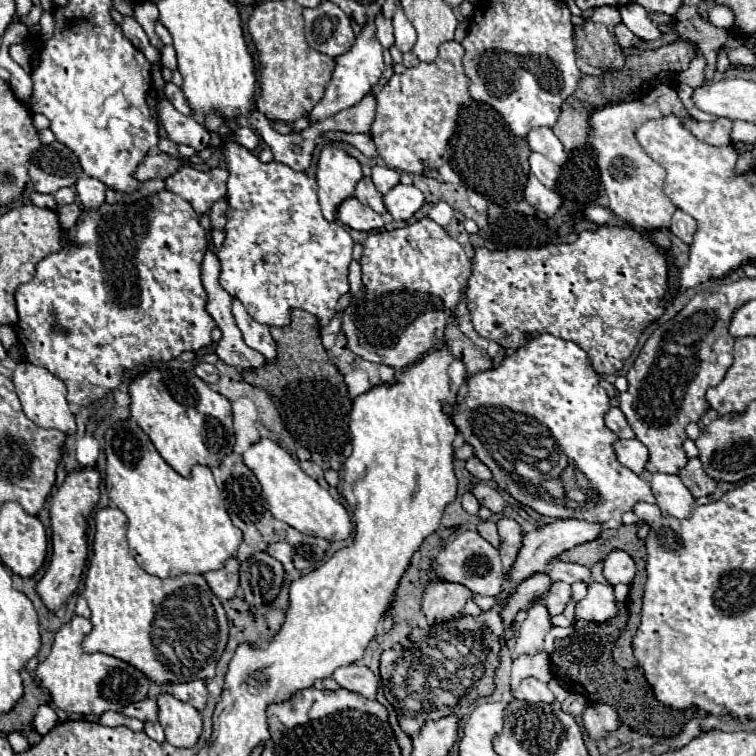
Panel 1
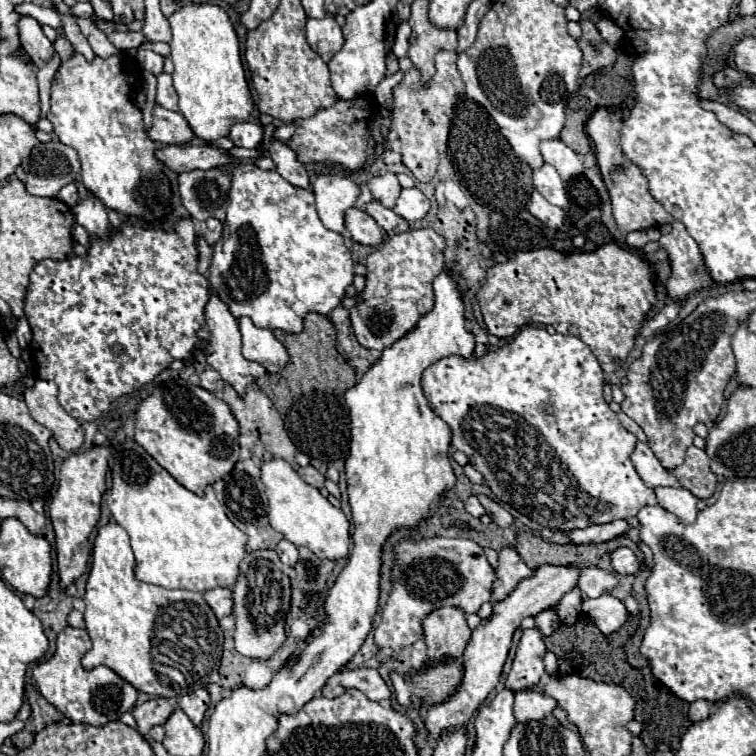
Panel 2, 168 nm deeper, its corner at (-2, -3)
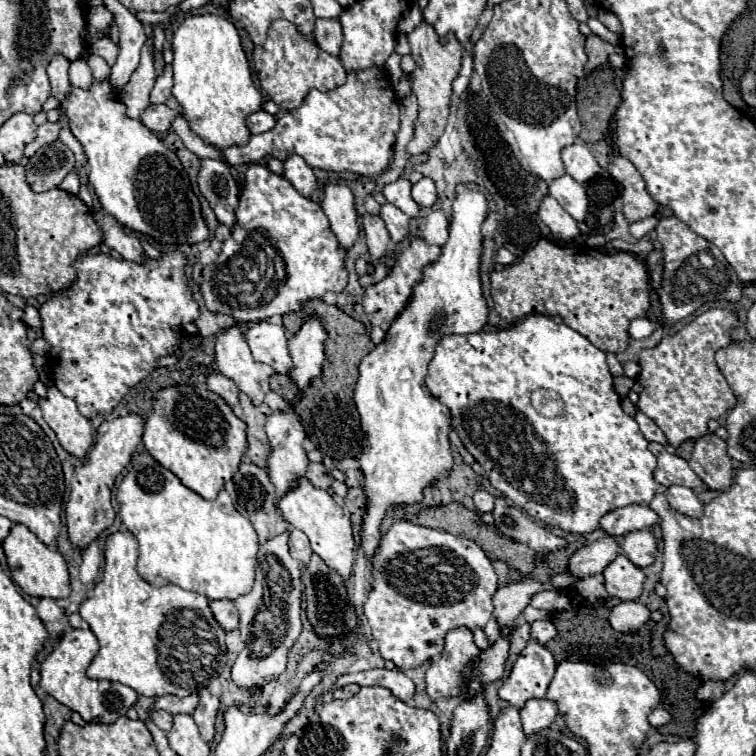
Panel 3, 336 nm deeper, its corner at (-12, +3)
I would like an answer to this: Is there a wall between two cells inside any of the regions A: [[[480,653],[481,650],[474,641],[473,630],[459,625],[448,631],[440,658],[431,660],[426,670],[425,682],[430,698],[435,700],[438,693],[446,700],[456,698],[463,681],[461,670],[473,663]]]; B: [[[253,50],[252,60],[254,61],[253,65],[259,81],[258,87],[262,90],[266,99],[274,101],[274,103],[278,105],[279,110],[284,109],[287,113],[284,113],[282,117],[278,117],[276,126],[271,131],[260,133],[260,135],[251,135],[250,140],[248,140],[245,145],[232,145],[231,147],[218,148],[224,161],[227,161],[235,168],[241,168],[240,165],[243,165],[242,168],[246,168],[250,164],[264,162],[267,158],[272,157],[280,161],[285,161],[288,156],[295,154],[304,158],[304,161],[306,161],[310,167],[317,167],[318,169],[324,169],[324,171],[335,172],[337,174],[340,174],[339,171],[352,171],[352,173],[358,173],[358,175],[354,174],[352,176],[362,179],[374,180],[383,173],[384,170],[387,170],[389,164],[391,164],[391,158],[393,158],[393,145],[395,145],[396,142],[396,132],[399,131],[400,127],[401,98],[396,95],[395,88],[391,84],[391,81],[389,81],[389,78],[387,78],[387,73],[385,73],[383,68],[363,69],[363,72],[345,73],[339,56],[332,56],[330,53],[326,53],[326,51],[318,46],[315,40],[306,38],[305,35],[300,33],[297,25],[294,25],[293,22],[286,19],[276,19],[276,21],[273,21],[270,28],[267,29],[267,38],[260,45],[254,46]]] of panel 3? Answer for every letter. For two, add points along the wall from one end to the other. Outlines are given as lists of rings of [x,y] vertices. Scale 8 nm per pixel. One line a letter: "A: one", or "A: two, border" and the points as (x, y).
A: one
B: two, border (347, 74), (345, 81), (338, 87), (325, 91), (314, 88), (298, 106), (287, 111)

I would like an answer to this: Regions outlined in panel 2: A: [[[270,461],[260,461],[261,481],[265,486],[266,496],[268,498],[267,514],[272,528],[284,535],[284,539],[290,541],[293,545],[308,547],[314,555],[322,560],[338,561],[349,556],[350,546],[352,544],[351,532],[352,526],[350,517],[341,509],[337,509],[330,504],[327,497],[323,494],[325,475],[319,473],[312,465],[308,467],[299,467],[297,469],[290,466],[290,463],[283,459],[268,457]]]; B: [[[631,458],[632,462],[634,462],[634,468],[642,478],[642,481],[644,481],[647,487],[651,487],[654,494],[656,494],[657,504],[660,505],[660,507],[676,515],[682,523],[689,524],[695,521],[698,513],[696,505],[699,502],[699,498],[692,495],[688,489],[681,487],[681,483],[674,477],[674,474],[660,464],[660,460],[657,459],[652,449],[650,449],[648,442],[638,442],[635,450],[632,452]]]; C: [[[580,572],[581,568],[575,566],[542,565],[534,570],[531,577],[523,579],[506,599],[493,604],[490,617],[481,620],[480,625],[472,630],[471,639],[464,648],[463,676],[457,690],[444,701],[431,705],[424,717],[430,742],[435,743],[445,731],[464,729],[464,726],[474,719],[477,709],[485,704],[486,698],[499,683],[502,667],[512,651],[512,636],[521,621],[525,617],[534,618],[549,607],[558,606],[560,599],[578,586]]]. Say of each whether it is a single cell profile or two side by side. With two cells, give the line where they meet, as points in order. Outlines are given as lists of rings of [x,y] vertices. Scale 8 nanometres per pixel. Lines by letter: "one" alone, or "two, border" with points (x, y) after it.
A: two, border (296, 469), (298, 474), (311, 486), (322, 491)
B: two, border (680, 487), (660, 485), (653, 489)
C: one

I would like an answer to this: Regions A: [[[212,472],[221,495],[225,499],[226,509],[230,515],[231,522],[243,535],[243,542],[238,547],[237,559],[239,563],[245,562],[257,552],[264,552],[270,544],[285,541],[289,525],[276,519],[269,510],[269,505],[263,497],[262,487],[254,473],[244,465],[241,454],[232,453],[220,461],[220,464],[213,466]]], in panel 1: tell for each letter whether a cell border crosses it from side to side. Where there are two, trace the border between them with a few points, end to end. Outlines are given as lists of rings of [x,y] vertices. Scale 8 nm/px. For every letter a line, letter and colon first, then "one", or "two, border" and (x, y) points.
A: one

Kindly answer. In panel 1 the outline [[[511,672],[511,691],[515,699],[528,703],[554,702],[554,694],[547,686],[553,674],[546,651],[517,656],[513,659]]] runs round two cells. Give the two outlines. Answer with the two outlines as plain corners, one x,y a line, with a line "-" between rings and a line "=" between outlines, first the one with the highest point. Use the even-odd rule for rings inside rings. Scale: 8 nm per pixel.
546,651
536,652
535,655
517,656
513,659
511,672
512,692
524,678
534,677
544,683
553,678
550,658
=
534,677
524,678
515,687
512,695
515,699
528,703
552,704
555,700
554,694
548,689
547,683
541,682

